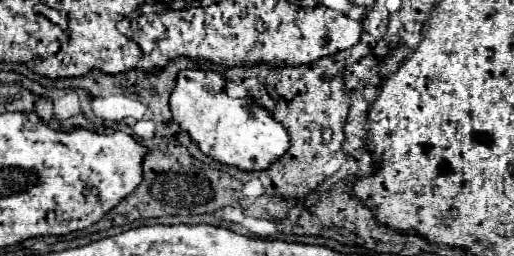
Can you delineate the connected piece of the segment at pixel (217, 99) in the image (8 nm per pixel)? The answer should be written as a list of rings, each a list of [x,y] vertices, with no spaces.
[[[181,69],[169,99],[171,113],[175,121],[189,131],[191,139],[199,143],[199,149],[215,161],[243,171],[265,169],[289,149],[289,135],[265,107],[253,101],[253,97],[231,99],[225,93],[225,83],[225,75],[217,71]]]

